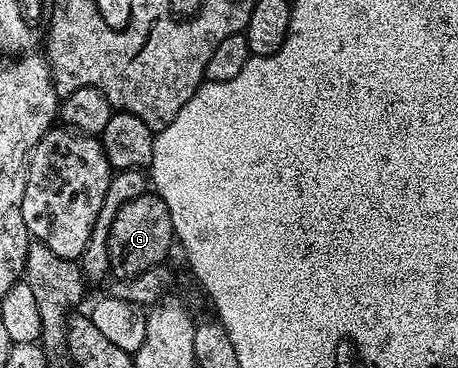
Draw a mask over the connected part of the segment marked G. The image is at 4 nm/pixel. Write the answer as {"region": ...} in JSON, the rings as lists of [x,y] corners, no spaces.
{"region":[[[147,193],[128,201],[128,205],[124,205],[124,209],[120,209],[120,213],[116,213],[104,250],[109,270],[115,271],[113,274],[119,279],[132,279],[140,273],[151,271],[154,267],[159,266],[163,262],[161,259],[169,253],[170,246],[175,246],[175,243],[174,226],[172,217],[168,213],[168,205],[164,205],[164,201],[157,193]]]}

